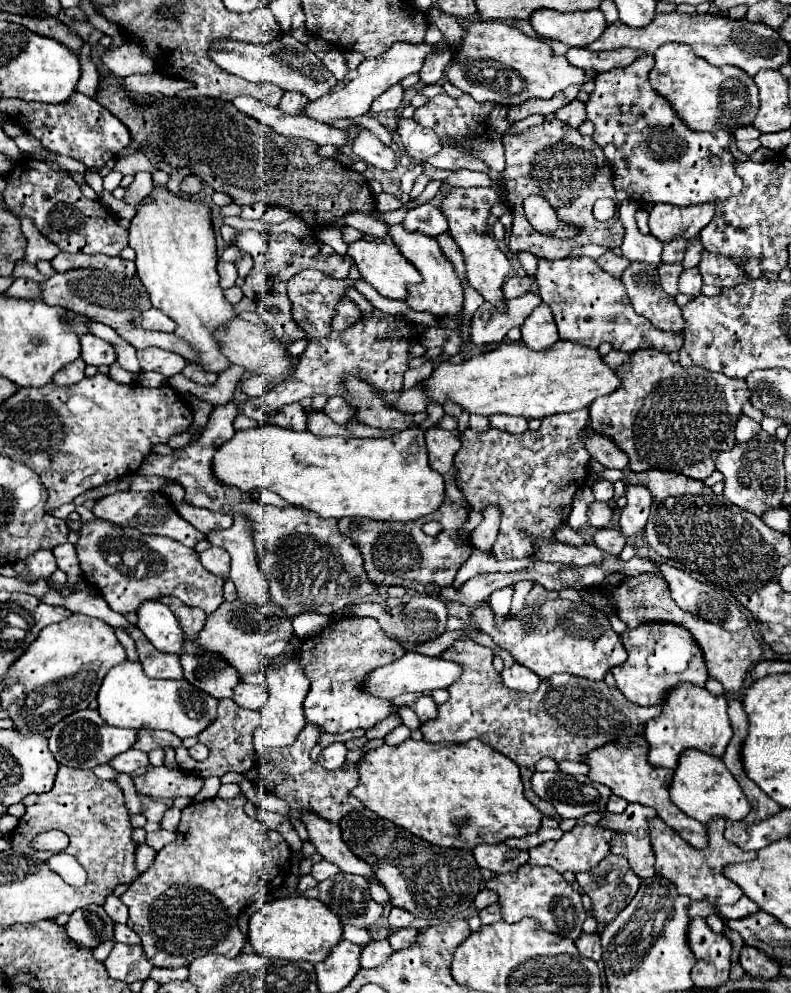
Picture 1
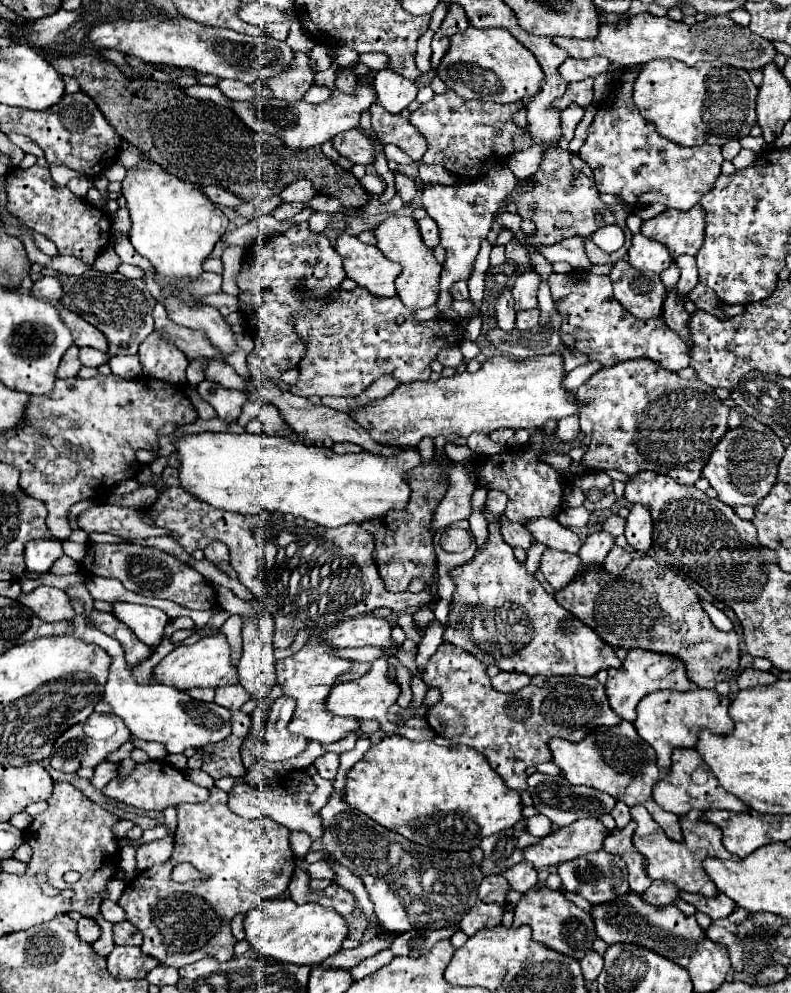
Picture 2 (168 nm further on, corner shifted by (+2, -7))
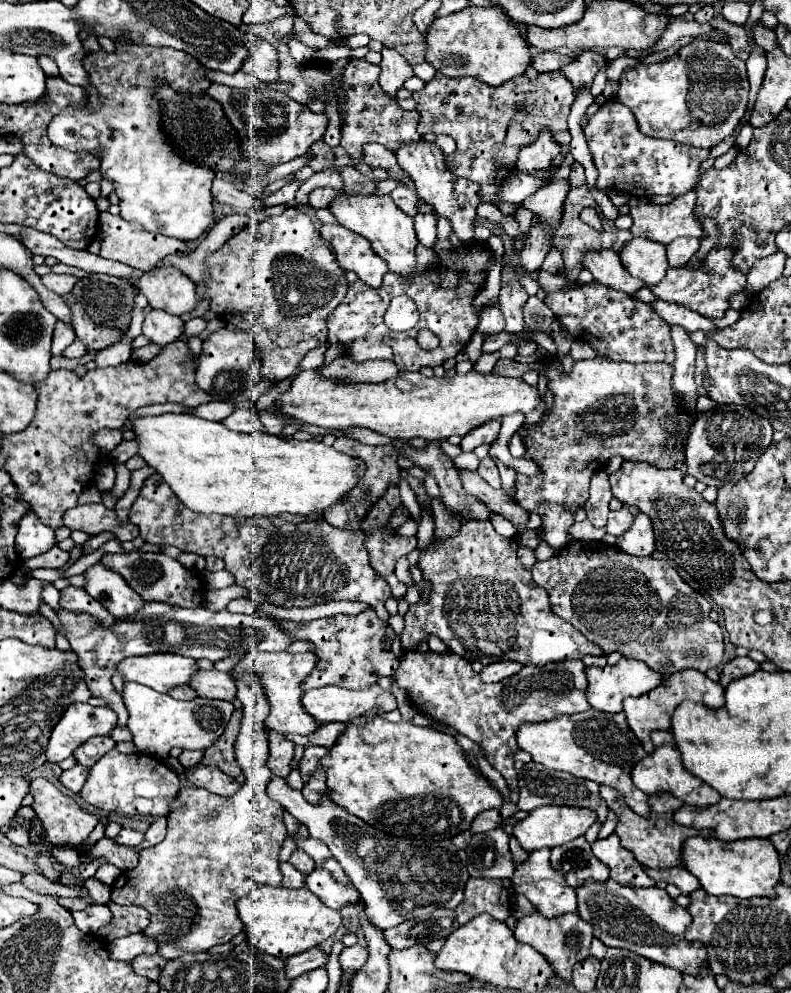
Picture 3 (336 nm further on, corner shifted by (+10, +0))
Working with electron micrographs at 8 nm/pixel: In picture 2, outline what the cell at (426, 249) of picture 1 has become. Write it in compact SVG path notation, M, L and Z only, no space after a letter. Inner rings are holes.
M391 215L387 219L383 219L375 229L375 247L381 249L381 253L399 263L403 269L401 269L401 275L397 277L395 285L397 285L397 295L401 297L403 305L405 307L411 307L411 309L425 309L425 307L431 307L437 303L437 297L439 297L439 291L437 291L437 283L439 283L439 275L441 275L441 265L435 261L433 257L433 249L425 247L423 239L421 239L421 233L419 233L419 225L413 217L403 217L403 215Z

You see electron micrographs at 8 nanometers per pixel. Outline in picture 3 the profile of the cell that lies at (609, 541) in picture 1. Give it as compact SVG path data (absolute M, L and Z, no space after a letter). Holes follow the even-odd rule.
M599 470L591 478L591 490L589 490L589 500L585 502L587 510L587 520L595 528L603 528L607 524L607 514L609 514L609 502L613 498L613 492L609 488L609 476Z

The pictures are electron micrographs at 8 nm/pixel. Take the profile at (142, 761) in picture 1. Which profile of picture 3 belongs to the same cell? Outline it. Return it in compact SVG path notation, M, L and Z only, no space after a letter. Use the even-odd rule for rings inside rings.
M77 764L73 766L71 770L65 770L61 774L61 782L65 788L69 788L71 792L81 792L83 784L85 784L85 776L89 776L89 766L83 766L83 764Z

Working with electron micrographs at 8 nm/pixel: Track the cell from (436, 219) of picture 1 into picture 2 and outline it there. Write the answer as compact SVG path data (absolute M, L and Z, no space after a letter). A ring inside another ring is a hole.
M425 217L419 221L419 231L421 231L421 237L425 241L427 247L435 249L439 245L439 231L437 231L437 223L433 223L433 219Z

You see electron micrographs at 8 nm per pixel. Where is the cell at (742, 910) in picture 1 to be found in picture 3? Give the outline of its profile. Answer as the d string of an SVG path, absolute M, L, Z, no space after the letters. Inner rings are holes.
M671 868L671 870L647 870L647 874L649 876L653 876L653 880L655 882L659 882L659 880L663 880L663 882L671 882L671 884L675 884L679 890L681 890L681 894L691 894L691 892L695 892L695 890L701 890L701 884L699 884L699 880L689 872L689 870L685 870L685 868Z

